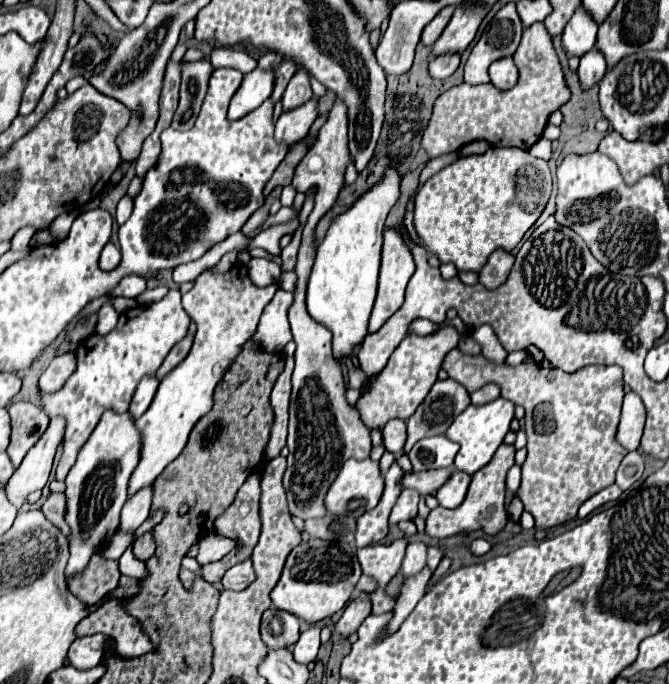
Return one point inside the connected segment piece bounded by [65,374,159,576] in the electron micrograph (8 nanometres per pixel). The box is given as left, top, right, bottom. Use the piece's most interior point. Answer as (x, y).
(96, 490)

